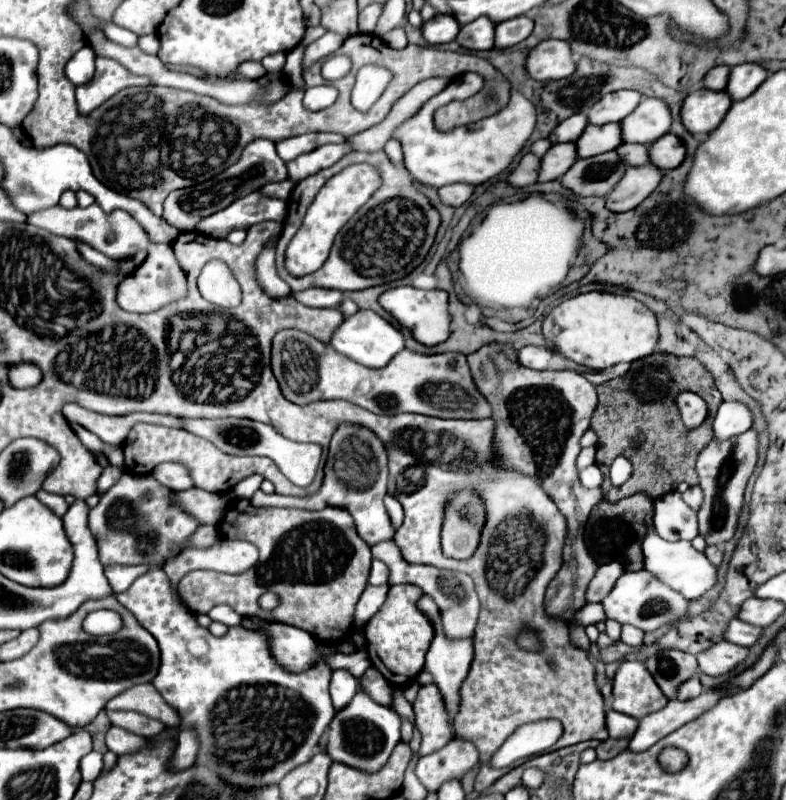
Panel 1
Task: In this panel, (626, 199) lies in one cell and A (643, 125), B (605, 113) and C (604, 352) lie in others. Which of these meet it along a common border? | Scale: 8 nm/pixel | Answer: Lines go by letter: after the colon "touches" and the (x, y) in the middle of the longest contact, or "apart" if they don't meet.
A: apart
B: apart
C: apart

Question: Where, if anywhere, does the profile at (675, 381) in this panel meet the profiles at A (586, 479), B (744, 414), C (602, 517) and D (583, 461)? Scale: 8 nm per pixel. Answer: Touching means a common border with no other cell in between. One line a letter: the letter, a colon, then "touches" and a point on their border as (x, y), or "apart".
A: touches (601, 472)
B: touches (713, 421)
C: touches (629, 496)
D: touches (594, 454)

